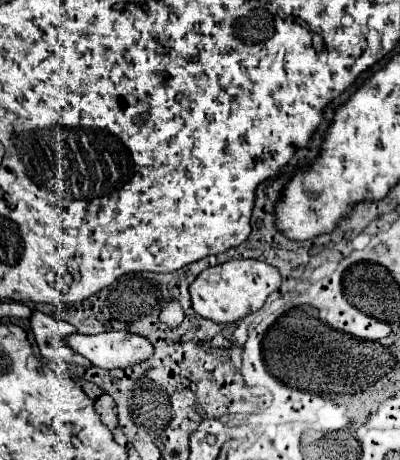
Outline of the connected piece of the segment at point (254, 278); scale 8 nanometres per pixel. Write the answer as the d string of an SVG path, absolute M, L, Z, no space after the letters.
M240 258L240 260L228 260L224 264L206 268L190 286L190 298L192 308L202 318L208 318L218 324L230 324L236 322L242 316L248 316L250 312L256 312L262 308L266 298L278 290L282 284L282 276L276 270L276 266L270 266L262 260L254 258Z

